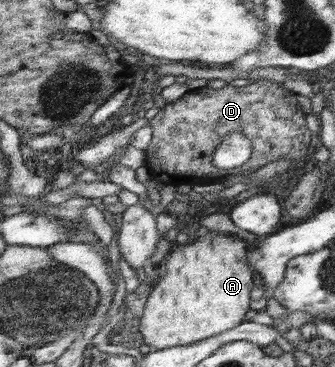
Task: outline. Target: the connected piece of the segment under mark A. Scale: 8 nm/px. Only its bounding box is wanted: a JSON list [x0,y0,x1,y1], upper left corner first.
[137,230,258,351]

